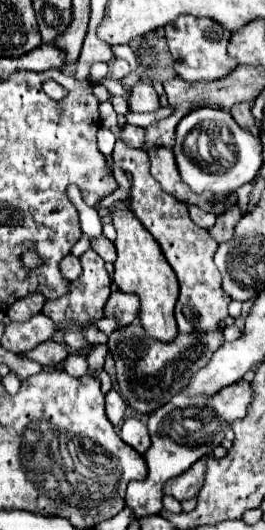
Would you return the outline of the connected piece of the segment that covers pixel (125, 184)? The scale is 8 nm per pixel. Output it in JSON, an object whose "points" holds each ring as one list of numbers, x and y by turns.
{"points":[[114,167,114,179,116,179,116,183,118,183,118,189,116,189,110,197,106,197,106,199,100,201,102,207,110,207,110,205,116,203,116,201,124,201,124,199,128,199,128,195,130,195,130,181,128,181,128,177,124,175,122,169]]}

